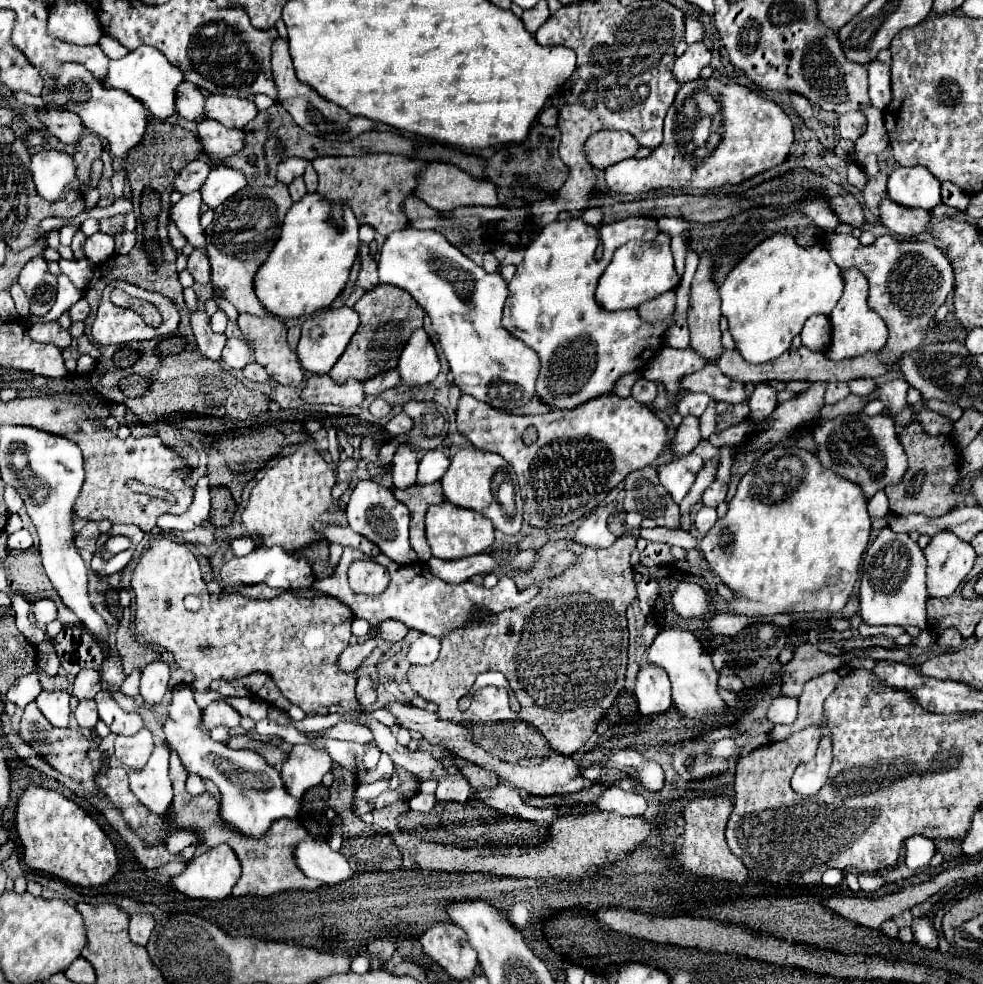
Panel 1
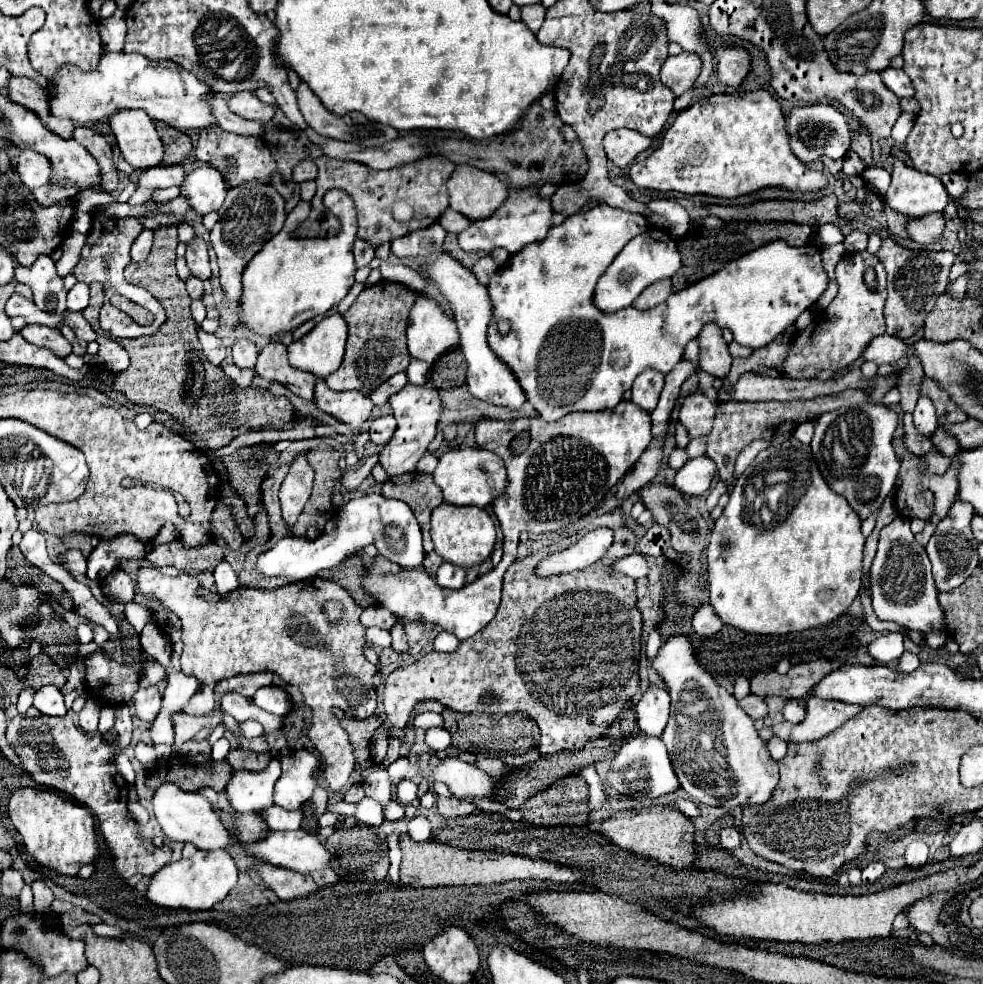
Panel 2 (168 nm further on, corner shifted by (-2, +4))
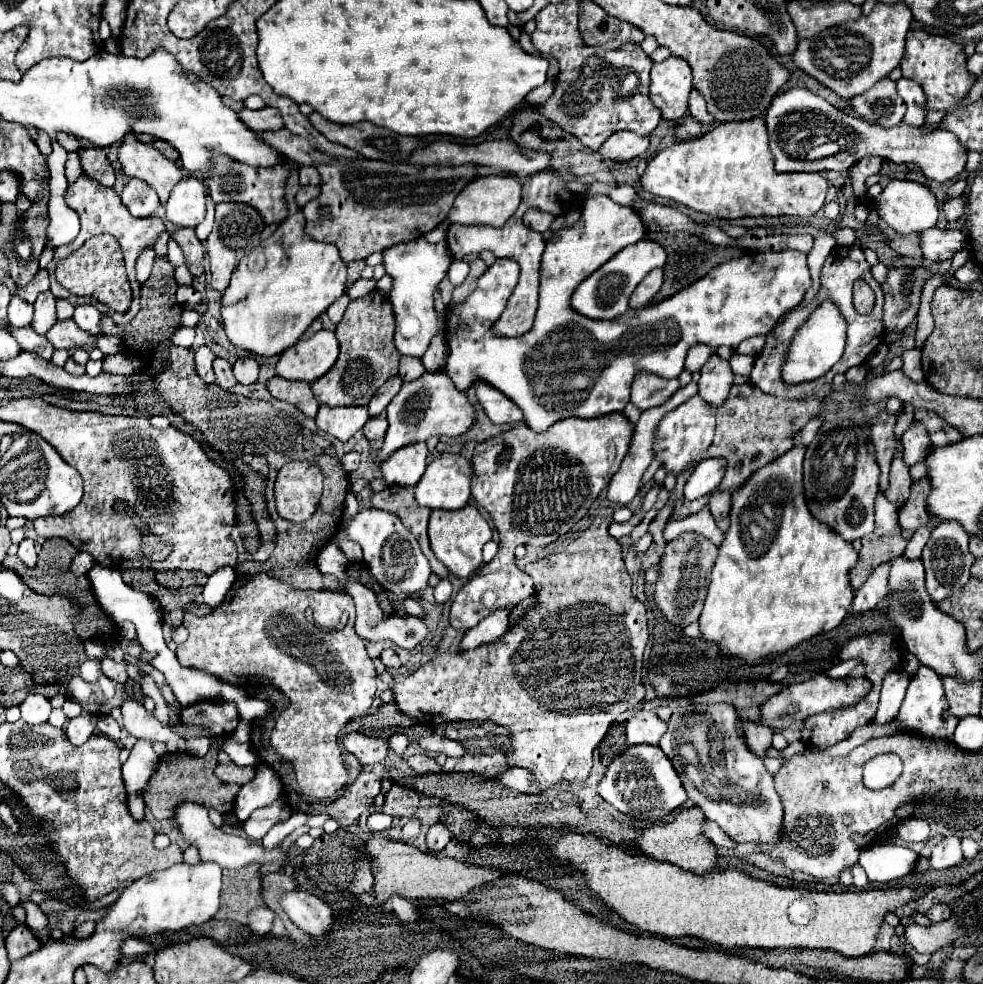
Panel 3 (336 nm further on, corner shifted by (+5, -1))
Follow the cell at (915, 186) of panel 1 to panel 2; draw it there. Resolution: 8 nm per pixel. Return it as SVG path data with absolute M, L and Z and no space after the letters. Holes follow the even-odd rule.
M895 161L891 173L891 185L885 193L885 205L907 219L919 219L931 213L941 213L951 197L947 195L941 179L929 173L921 173L907 167L903 161Z

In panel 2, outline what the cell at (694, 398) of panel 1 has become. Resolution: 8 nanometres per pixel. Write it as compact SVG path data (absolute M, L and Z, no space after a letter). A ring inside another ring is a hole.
M693 393L685 399L679 411L679 421L683 423L691 439L711 433L715 409L717 409L717 401L707 399L703 393Z

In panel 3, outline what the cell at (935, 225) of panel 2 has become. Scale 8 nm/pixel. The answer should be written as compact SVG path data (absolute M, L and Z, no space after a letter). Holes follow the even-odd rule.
M930 228L920 232L922 254L932 262L942 262L946 258L952 258L952 254L958 252L962 246L964 246L964 236L960 230Z

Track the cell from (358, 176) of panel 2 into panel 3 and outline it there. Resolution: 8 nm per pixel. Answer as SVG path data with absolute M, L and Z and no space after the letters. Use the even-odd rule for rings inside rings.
M288 130L258 132L258 138L274 146L276 152L296 160L300 166L308 164L320 172L320 196L310 200L302 212L306 218L306 234L314 240L336 244L344 262L366 260L374 252L384 252L400 242L416 240L434 230L450 212L458 190L478 176L476 166L410 166L378 160L346 160L328 158L314 150L304 138ZM320 206L330 206L330 218L318 214Z

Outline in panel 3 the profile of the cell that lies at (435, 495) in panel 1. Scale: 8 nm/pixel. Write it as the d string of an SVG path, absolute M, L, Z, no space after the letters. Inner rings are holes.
M386 486L382 492L372 494L372 506L394 512L404 522L404 526L410 528L410 532L416 536L422 554L430 562L432 572L438 574L440 578L448 576L446 566L436 560L436 556L430 550L430 544L428 544L426 526L428 526L428 518L430 518L432 510L428 510L426 506L420 506L416 502L414 486Z

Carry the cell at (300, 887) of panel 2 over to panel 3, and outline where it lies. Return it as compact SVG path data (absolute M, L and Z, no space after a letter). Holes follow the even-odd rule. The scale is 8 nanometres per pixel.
M290 890L280 894L282 910L288 918L310 936L326 936L332 924L332 910L314 894L302 890Z

